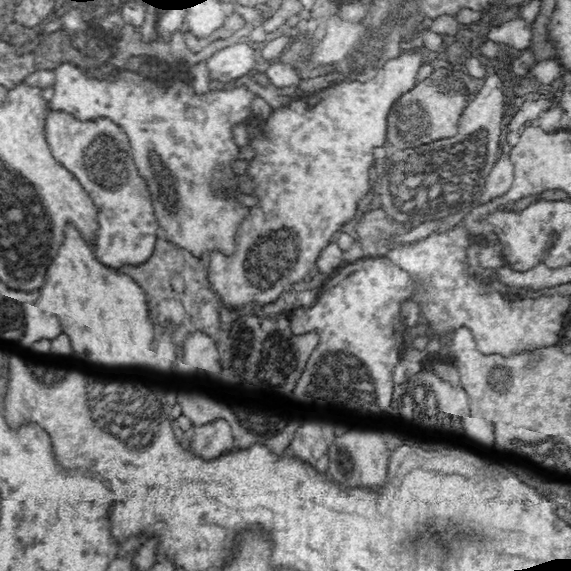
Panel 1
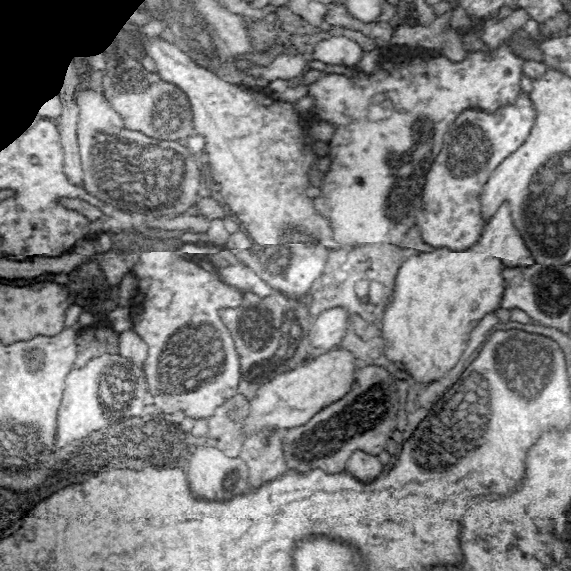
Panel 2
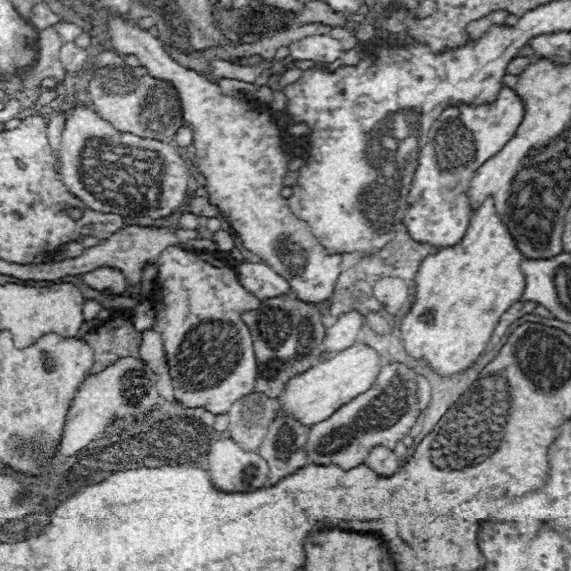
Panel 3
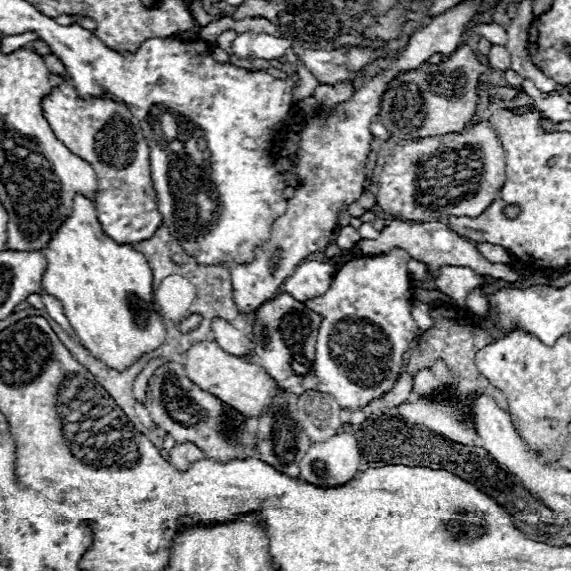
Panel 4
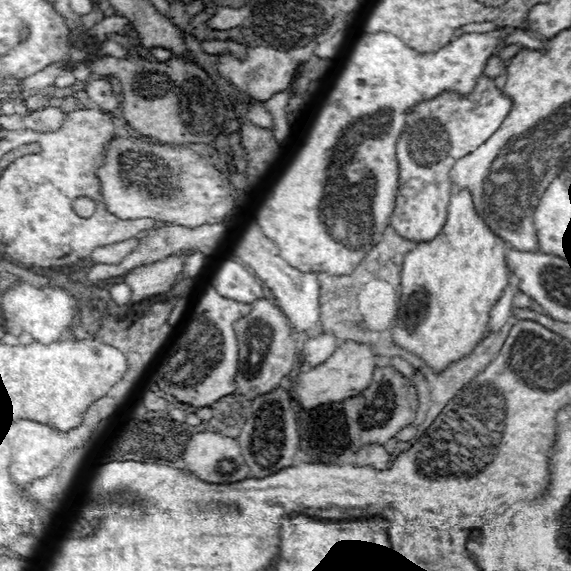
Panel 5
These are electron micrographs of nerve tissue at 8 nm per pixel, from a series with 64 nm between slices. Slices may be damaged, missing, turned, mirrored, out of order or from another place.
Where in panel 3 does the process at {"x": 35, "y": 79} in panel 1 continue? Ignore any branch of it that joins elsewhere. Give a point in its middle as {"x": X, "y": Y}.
{"x": 515, "y": 66}

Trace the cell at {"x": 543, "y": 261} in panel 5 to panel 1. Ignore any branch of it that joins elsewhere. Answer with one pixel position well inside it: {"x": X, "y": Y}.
{"x": 14, "y": 320}

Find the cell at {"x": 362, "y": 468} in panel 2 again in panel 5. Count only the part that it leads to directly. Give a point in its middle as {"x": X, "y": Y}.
{"x": 377, "y": 457}

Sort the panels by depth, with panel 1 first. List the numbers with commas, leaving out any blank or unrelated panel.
1, 2, 3, 4, 5

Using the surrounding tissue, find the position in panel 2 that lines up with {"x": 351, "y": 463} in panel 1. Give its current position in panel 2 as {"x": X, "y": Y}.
{"x": 221, "y": 487}

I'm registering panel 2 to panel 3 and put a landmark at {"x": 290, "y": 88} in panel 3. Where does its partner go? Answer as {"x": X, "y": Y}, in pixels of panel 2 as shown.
{"x": 307, "y": 88}

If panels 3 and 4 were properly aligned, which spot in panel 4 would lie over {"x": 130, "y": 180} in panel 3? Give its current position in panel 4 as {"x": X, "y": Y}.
{"x": 440, "y": 180}

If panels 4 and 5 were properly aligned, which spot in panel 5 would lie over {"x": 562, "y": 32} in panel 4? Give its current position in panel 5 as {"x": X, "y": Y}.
{"x": 26, "y": 26}

